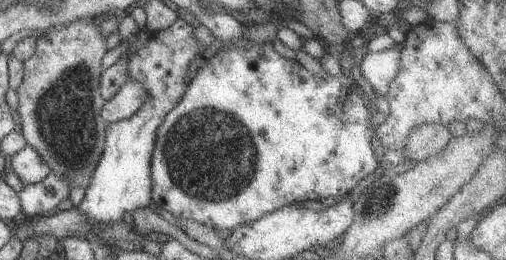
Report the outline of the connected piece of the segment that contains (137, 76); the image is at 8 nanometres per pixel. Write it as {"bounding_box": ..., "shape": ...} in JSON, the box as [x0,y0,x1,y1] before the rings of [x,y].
{"bounding_box":[76,18,205,232],"shape":[[[178,18],[168,29],[150,33],[148,42],[128,58],[126,80],[143,84],[149,98],[132,117],[112,122],[105,130],[103,153],[85,197],[76,207],[94,223],[94,232],[100,230],[102,224],[115,224],[122,220],[124,213],[152,207],[151,159],[157,129],[164,121],[163,117],[176,107],[187,90],[190,64],[204,50],[205,47],[194,35],[194,28]]]}

